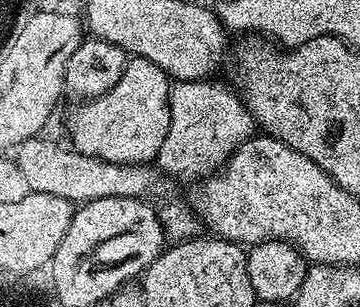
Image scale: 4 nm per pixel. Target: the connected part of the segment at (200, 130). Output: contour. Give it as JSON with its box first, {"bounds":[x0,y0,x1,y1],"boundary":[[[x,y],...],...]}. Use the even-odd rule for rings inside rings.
{"bounds":[156,78,255,180],"boundary":[[[213,78],[183,79],[171,86],[168,137],[164,137],[164,145],[160,145],[160,153],[156,160],[157,166],[163,172],[166,170],[170,175],[183,175],[186,179],[195,178],[194,180],[212,175],[226,164],[226,160],[241,143],[248,141],[255,134],[254,116],[242,103],[241,95],[233,86],[225,87],[222,83],[214,82]]]}

